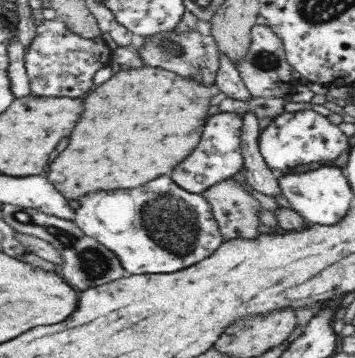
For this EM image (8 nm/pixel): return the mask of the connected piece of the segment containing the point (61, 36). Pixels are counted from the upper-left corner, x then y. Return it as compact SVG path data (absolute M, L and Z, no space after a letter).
M45 19L36 26L36 35L24 50L24 66L30 84L30 94L35 97L77 98L93 88L93 76L112 61L112 50L102 38L85 39L69 30L56 19Z

